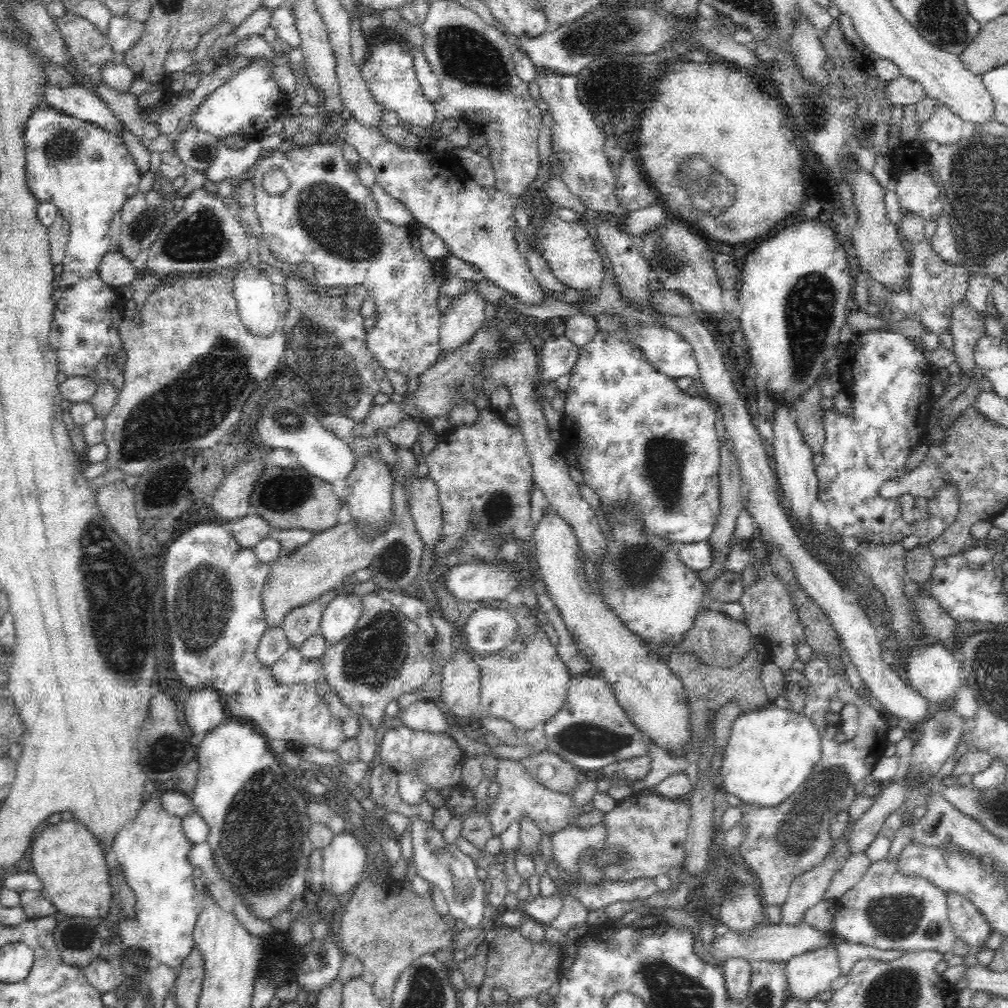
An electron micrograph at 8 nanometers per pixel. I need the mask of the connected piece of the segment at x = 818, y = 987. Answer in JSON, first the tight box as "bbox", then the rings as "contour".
{"bbox":[786,944,840,1004],"contour":[[[834,944],[794,956],[786,964],[790,1000],[808,1004],[818,994],[832,990],[832,984],[840,976],[840,956]]]}

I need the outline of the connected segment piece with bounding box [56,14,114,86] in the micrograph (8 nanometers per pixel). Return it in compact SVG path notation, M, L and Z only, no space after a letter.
M66 14L56 28L64 36L64 44L72 56L76 72L82 74L84 82L104 84L102 68L108 62L114 62L114 52L108 42L108 36L98 34L98 30L82 16Z

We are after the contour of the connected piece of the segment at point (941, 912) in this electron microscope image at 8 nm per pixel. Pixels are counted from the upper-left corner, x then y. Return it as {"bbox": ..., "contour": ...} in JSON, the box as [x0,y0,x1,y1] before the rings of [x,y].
{"bbox":[834,860,958,956],"contour":[[[898,860],[872,862],[860,882],[836,900],[834,934],[846,938],[852,944],[874,946],[880,950],[904,950],[908,952],[940,952],[952,956],[952,946],[958,940],[954,936],[948,916],[948,896],[932,882],[906,876],[898,870]]]}

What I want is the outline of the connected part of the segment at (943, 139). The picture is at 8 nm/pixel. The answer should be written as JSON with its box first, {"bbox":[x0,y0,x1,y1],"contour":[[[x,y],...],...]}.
{"bbox":[918,104,964,146],"contour":[[[936,104],[932,118],[918,130],[918,140],[936,140],[940,146],[956,144],[962,140],[962,124],[964,120],[956,112],[952,112],[944,104]]]}

